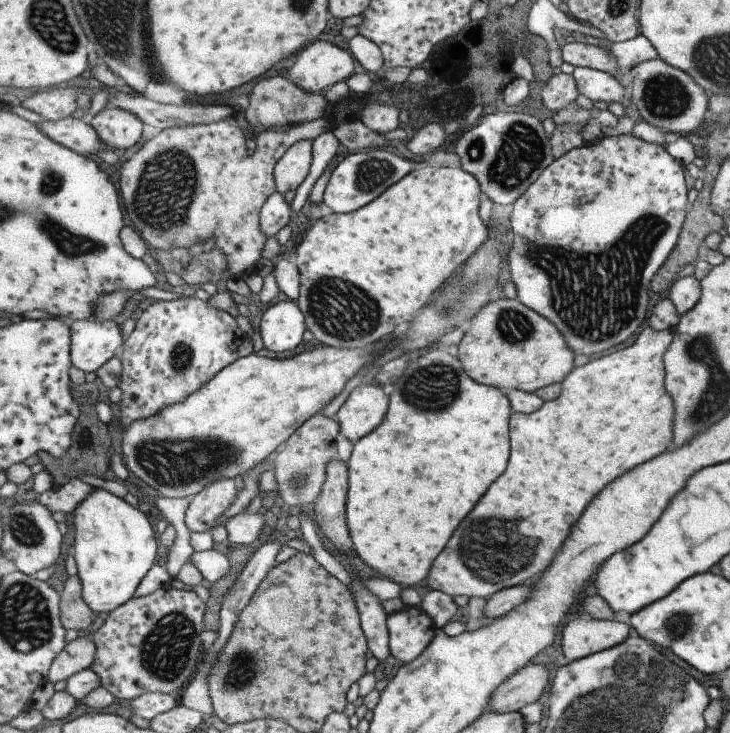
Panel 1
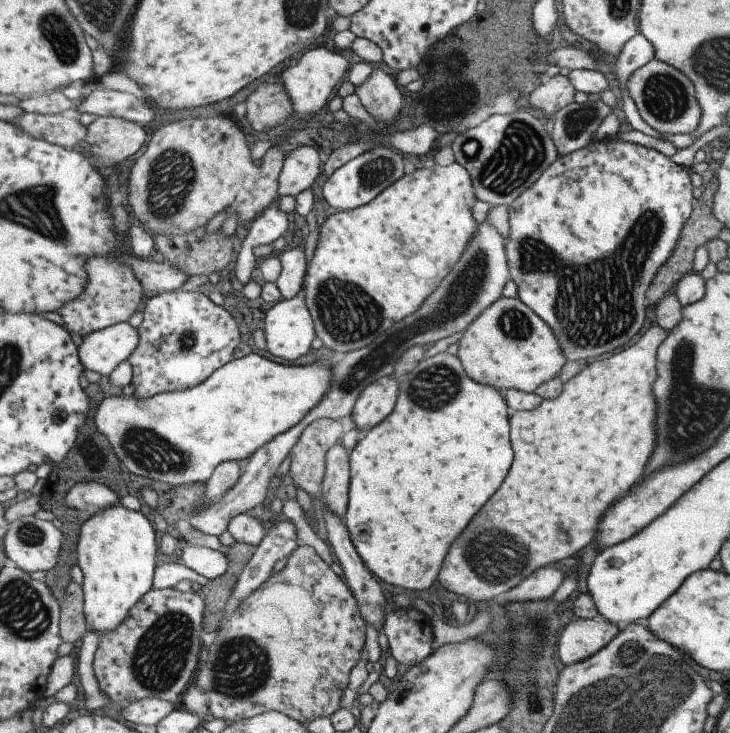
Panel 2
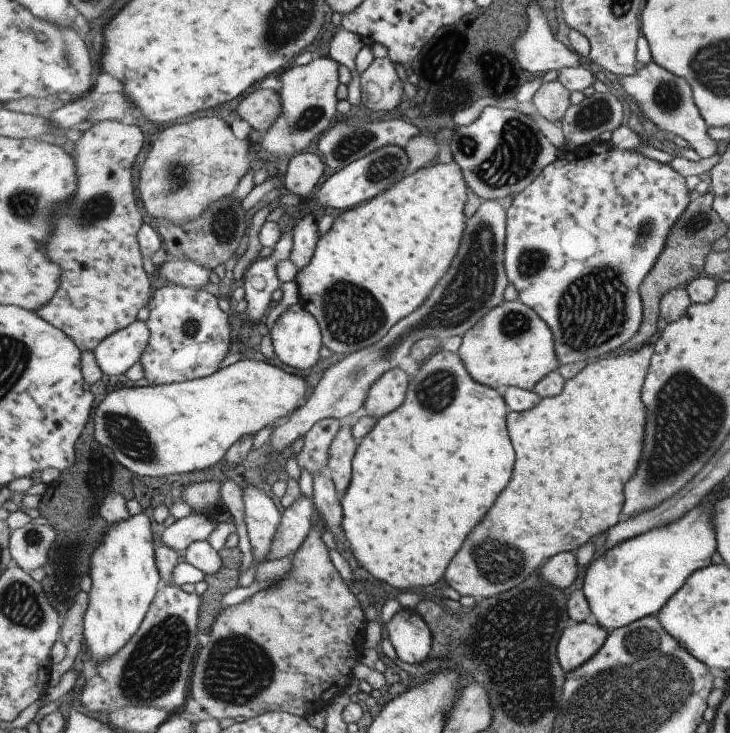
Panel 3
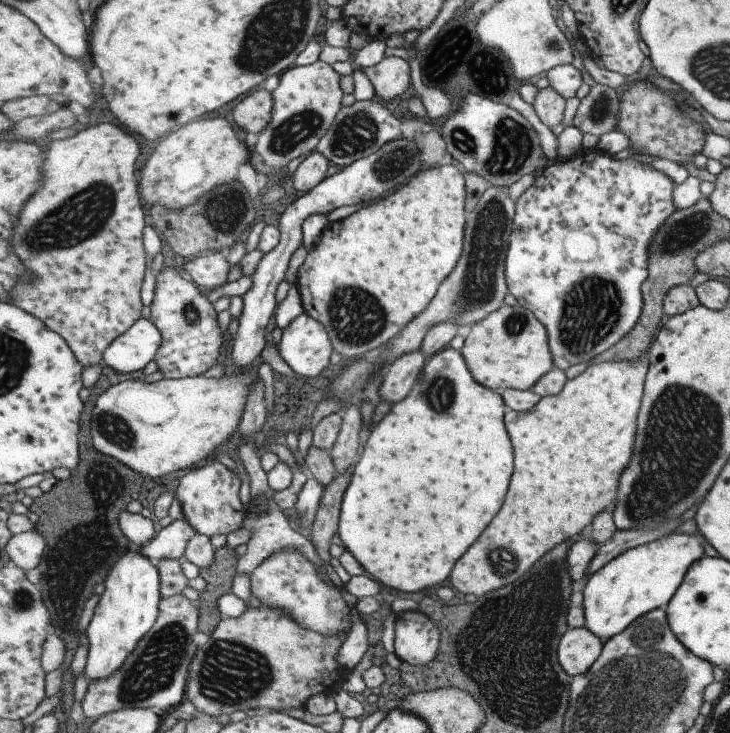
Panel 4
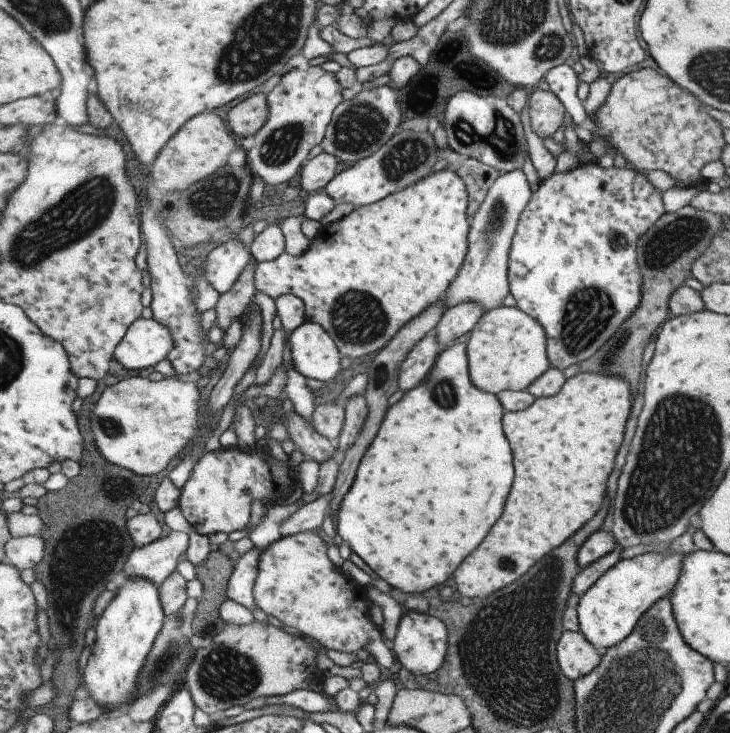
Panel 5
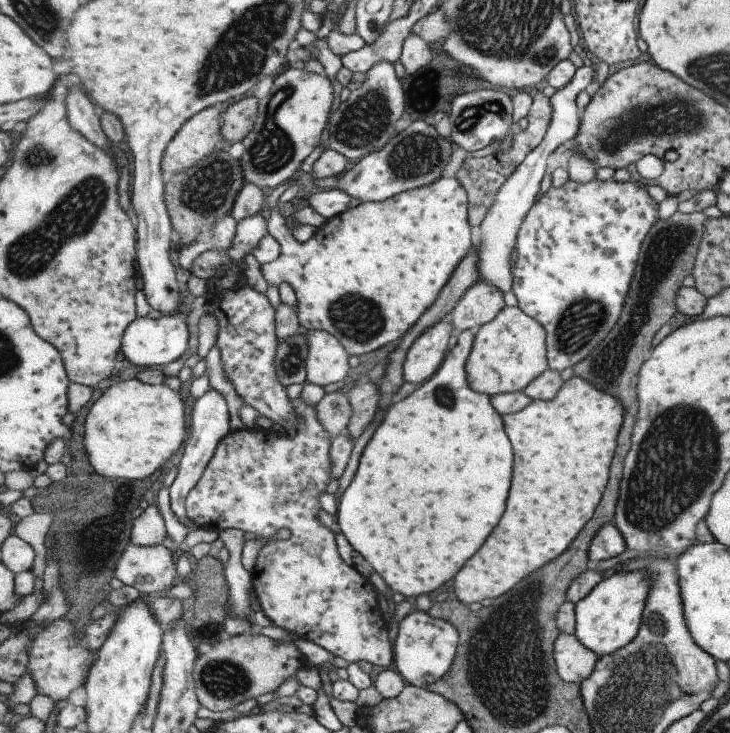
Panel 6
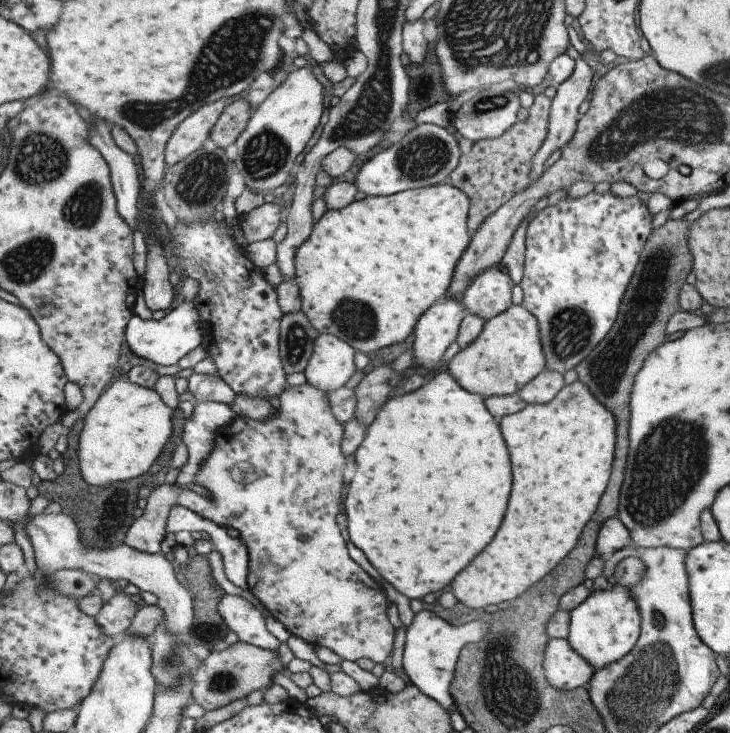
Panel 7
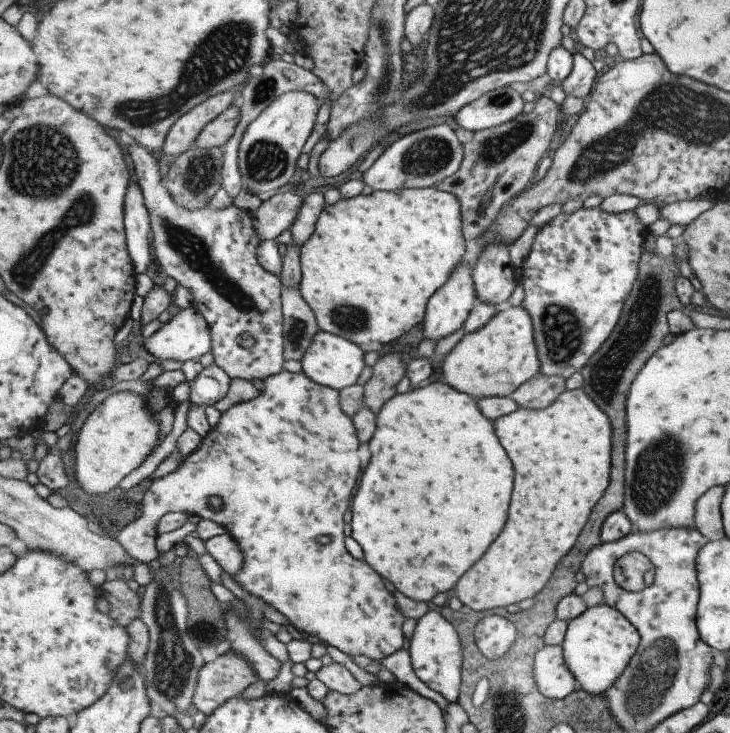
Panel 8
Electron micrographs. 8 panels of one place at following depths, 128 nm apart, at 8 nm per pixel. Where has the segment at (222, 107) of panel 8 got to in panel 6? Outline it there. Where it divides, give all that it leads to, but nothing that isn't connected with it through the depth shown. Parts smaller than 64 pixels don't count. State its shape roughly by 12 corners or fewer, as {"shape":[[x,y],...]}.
{"shape":[[222,113],[193,116],[167,148],[167,177],[217,150]]}

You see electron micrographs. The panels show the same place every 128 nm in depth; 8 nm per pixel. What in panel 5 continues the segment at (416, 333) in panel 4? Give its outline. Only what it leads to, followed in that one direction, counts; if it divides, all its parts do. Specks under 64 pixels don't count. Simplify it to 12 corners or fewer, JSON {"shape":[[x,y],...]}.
{"shape":[[501,175],[471,218],[470,248],[440,300],[487,312],[510,294],[510,252],[533,196]]}

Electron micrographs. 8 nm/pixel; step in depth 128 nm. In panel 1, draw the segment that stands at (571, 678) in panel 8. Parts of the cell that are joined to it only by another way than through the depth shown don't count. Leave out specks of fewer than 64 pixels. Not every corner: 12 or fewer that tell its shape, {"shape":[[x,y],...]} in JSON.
{"shape":[[581,615],[563,626],[569,662],[627,640],[627,619]]}

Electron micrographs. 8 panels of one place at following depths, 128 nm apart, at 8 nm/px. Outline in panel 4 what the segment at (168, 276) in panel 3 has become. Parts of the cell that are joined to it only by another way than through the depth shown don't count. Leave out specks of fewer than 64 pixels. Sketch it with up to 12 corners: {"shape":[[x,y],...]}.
{"shape":[[212,251],[183,268],[197,285],[228,284],[233,268],[226,251]]}

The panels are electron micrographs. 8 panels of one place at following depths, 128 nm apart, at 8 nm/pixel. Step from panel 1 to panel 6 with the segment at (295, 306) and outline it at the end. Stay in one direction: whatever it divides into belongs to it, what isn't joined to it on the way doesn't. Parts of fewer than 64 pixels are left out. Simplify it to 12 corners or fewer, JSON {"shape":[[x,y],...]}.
{"shape":[[322,329],[307,330],[308,382],[324,387],[352,368],[346,346]]}

